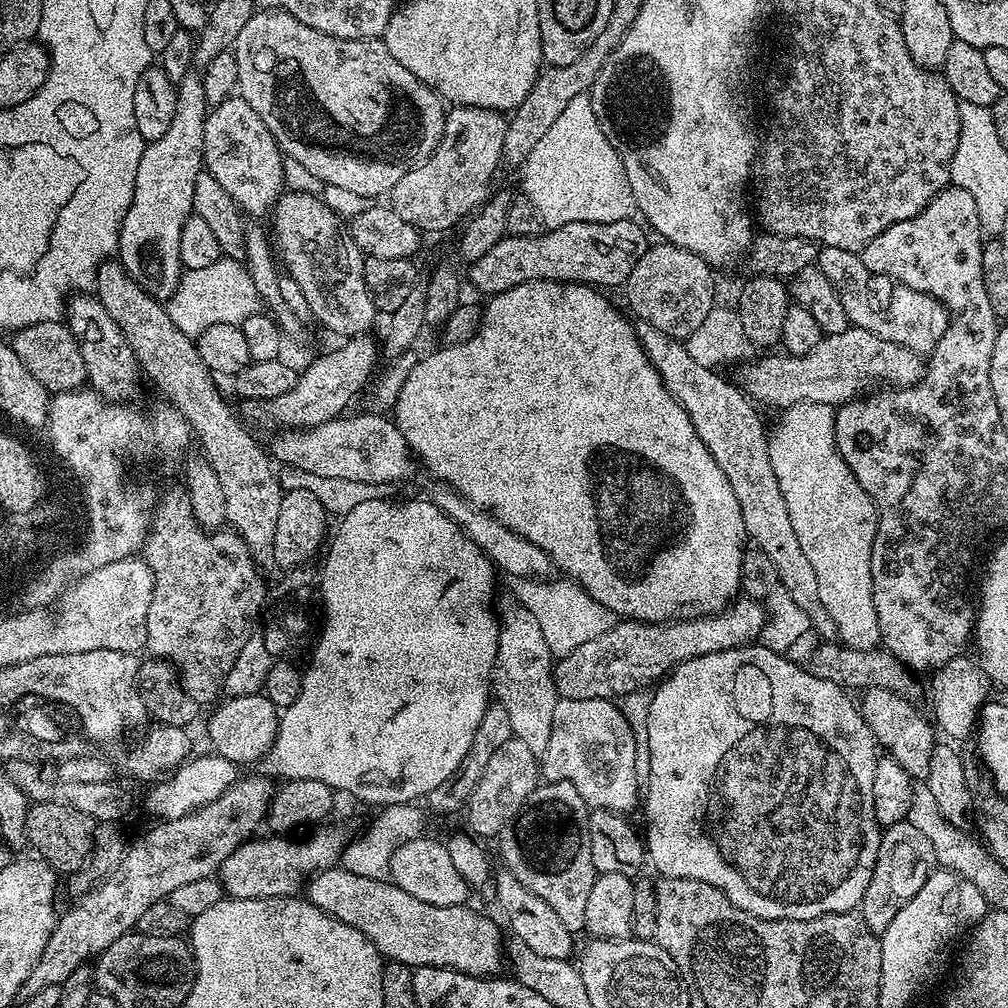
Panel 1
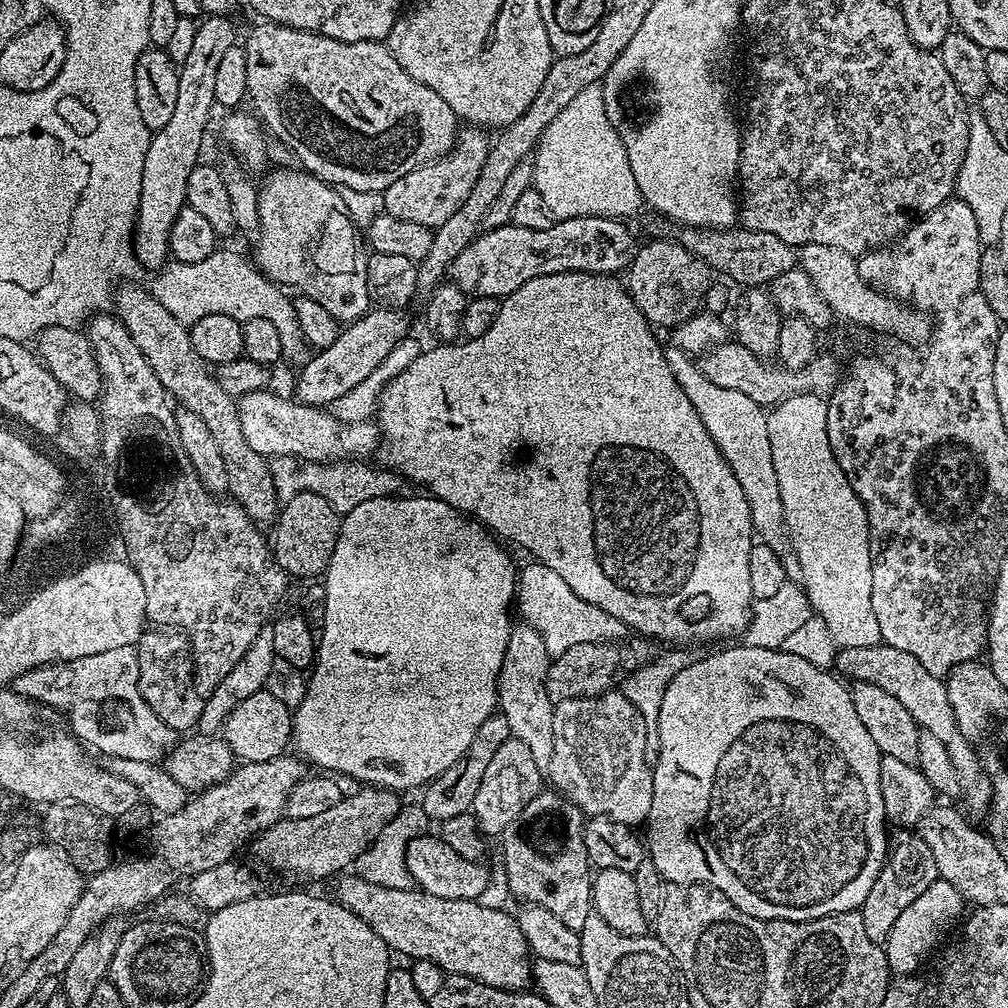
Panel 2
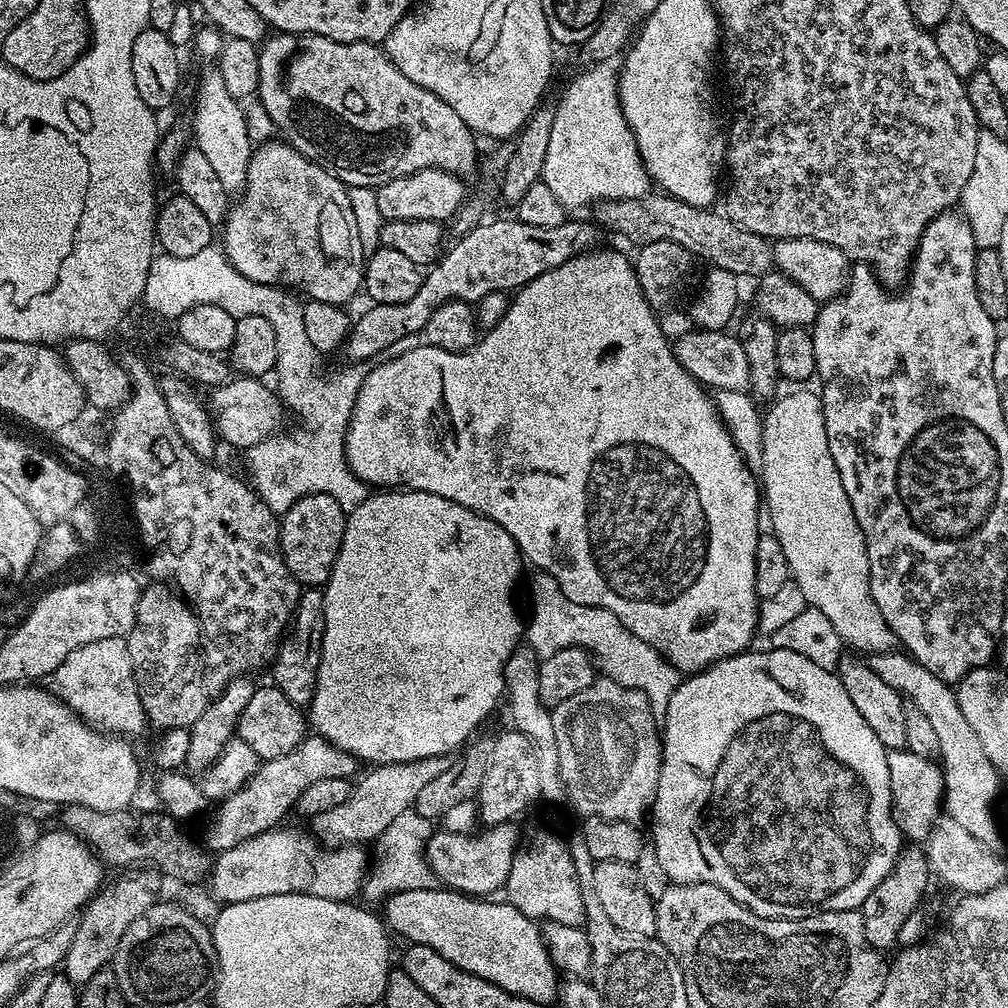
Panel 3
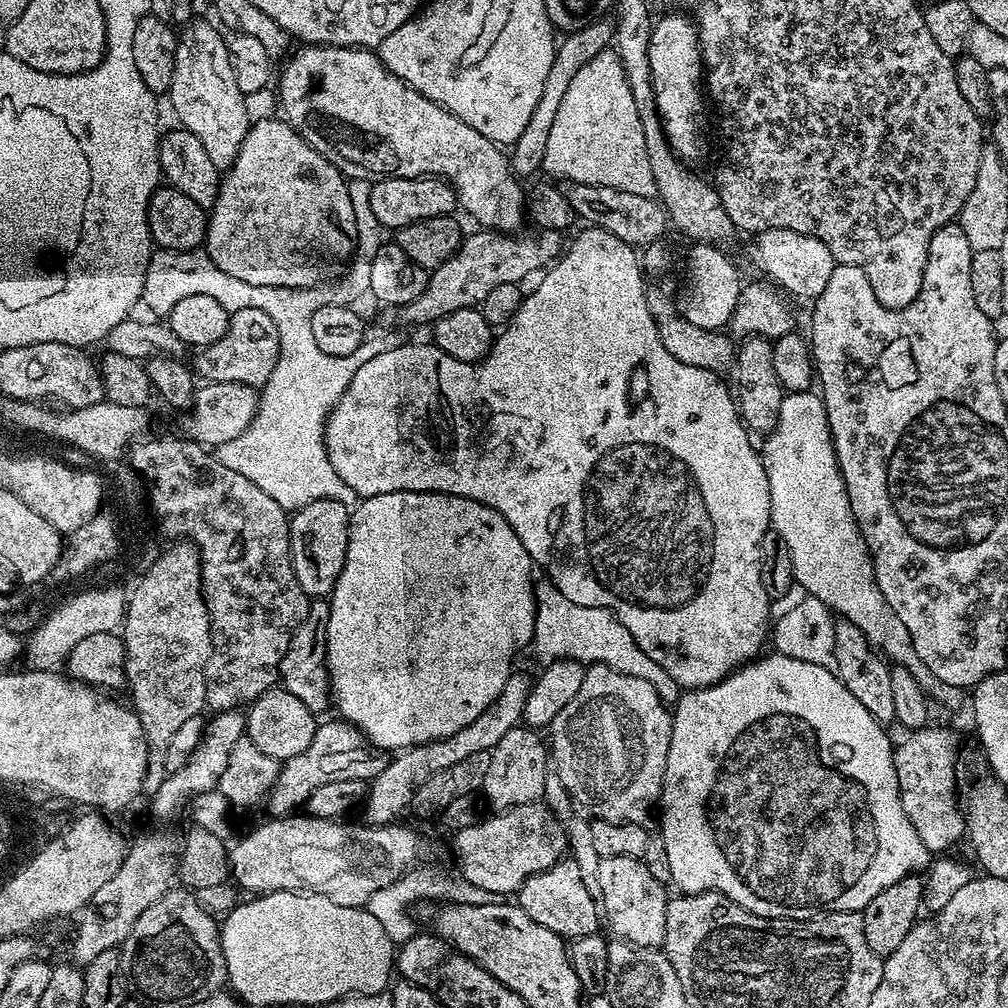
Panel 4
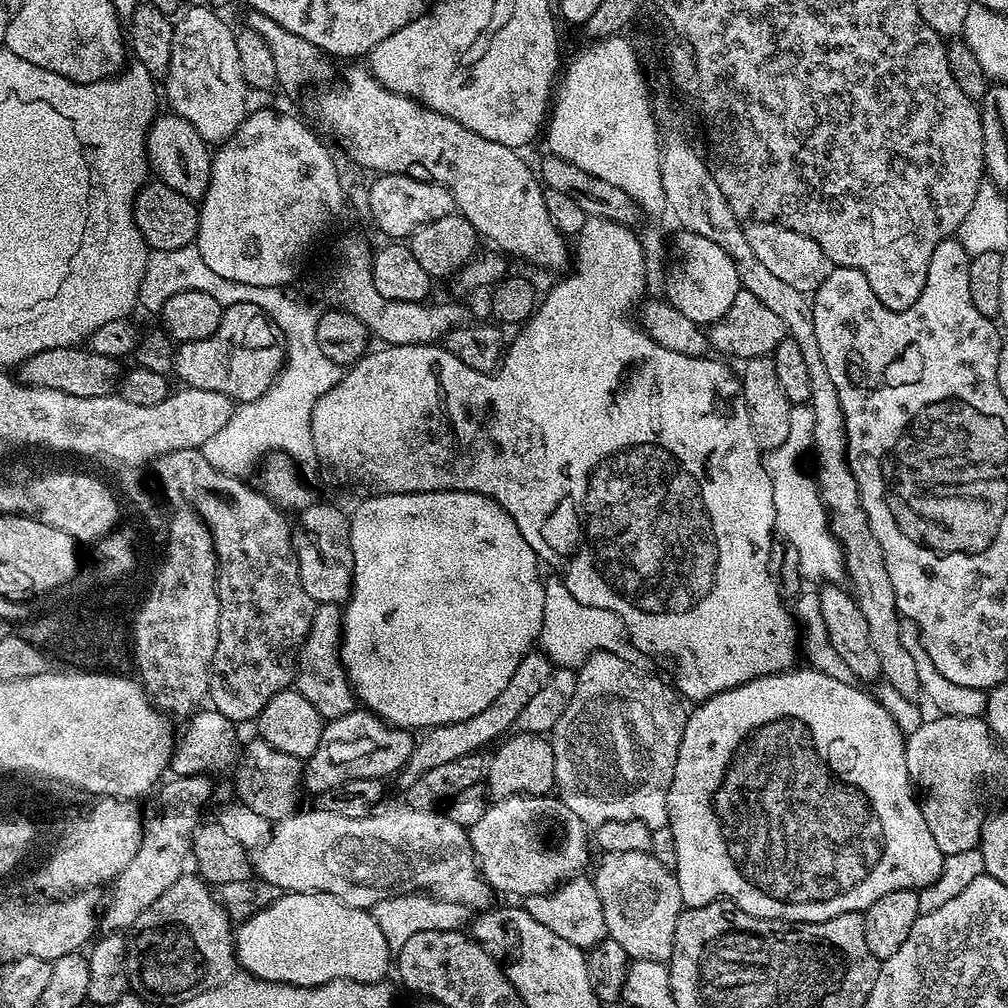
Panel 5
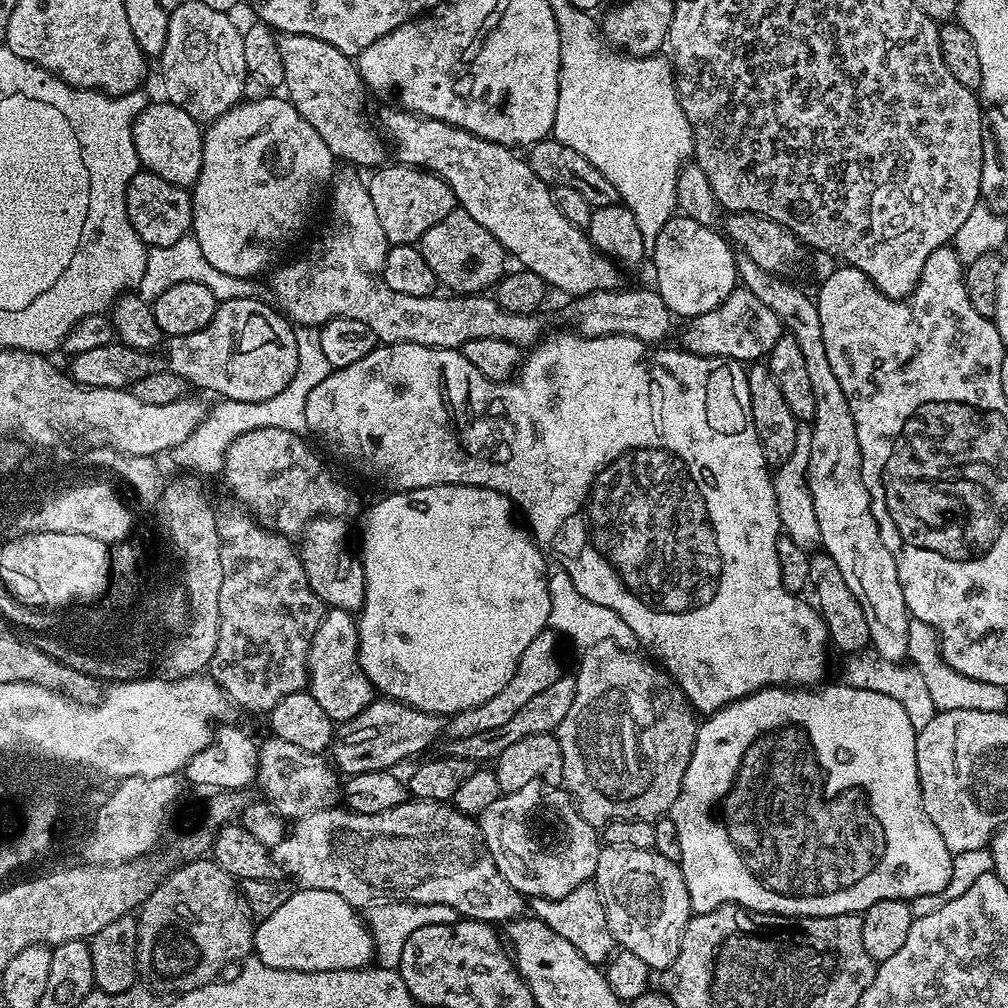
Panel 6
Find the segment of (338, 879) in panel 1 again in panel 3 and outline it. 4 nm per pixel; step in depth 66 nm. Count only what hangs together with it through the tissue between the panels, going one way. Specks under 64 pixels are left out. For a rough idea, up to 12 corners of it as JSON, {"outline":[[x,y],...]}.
{"outline":[[437,886],[383,901],[409,945],[548,1006],[542,928],[496,898]]}

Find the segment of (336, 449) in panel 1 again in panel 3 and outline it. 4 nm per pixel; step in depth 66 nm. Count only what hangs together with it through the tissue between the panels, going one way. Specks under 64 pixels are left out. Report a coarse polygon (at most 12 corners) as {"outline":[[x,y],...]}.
{"outline":[[263,379],[211,389],[223,443],[247,450],[281,431],[285,405]]}

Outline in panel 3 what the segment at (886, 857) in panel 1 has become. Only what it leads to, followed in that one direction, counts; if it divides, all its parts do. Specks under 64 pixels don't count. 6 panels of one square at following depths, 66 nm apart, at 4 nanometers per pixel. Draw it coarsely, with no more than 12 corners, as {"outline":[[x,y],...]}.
{"outline":[[920,846],[901,851],[858,909],[866,942],[897,947],[917,915],[930,865]]}

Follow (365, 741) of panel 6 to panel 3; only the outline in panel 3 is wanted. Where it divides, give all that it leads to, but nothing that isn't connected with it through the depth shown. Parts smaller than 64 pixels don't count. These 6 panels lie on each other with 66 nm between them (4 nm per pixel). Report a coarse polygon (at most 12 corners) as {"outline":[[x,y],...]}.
{"outline":[[315,734],[263,761],[215,805],[202,839],[219,854],[269,832],[310,782],[356,757]]}

